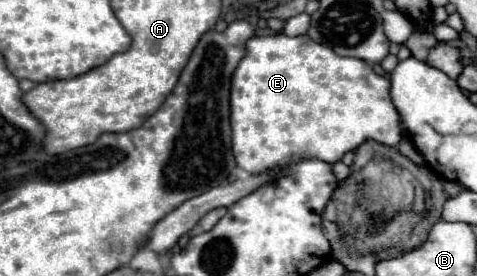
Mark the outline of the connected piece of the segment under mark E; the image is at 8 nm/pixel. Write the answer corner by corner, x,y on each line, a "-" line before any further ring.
285,34
253,36
247,42
247,54
239,62
239,66
233,74
233,80
231,80
231,128
233,128
233,154
235,154
235,160
237,160
237,166
247,170
249,174
263,174
263,172
269,172
273,168
281,168
281,166
287,166
287,164
293,164
293,162
305,160
305,158
321,158
323,162
333,164
333,162
339,162
347,152
361,146
365,140
377,140
377,142
387,144
387,146
397,146
403,140
399,112
395,110
395,106
391,102
389,80
385,76
377,74
365,60
339,56
333,50
329,50
327,46
321,46
321,44
313,42
309,36
291,38
291,36
285,36

